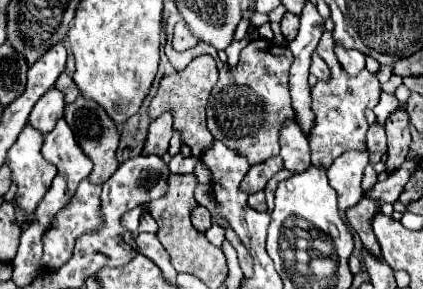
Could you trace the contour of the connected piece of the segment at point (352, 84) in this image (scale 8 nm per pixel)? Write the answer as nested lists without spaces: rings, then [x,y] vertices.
[[[329,31],[323,33],[317,53],[319,57],[329,65],[331,77],[327,81],[317,81],[315,87],[311,87],[311,99],[313,99],[313,109],[315,109],[315,127],[309,137],[311,145],[311,161],[317,167],[329,167],[339,155],[347,151],[367,151],[365,145],[365,133],[369,129],[369,123],[365,119],[365,111],[373,109],[379,103],[379,91],[381,85],[373,73],[363,69],[359,75],[349,75],[343,71],[339,65],[335,53],[333,53],[333,35]]]

